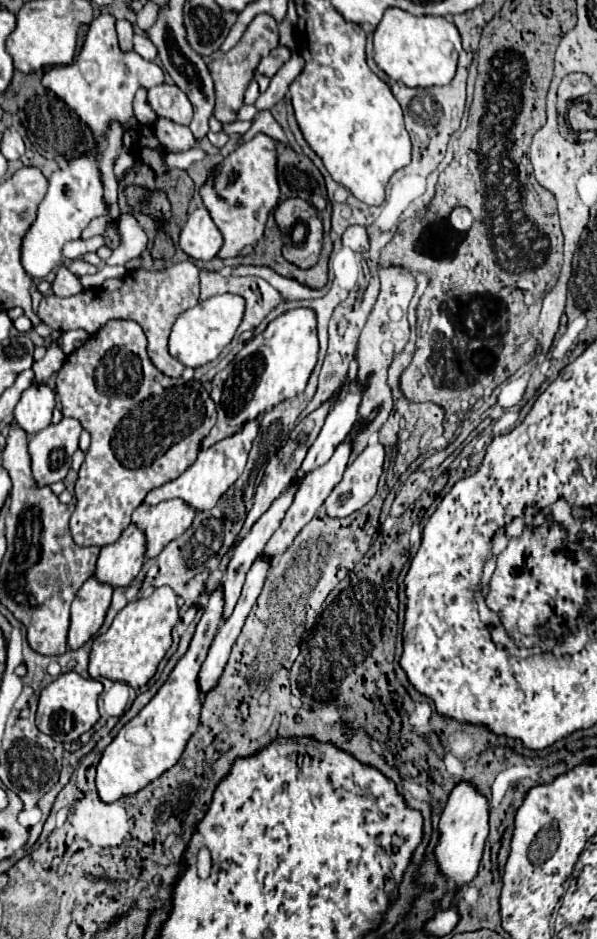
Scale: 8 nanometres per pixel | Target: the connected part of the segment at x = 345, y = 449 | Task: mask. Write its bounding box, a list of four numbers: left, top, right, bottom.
[264,431,354,559]

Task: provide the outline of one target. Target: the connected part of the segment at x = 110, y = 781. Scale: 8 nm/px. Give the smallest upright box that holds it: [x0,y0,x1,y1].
[96,587,224,803]

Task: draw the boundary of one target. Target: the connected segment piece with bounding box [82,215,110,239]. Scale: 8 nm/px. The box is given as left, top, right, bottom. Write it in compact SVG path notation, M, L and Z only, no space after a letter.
M96 217L94 221L90 221L90 225L82 231L82 239L88 239L88 237L94 237L94 235L102 235L104 233L104 227L106 227L106 221L110 221L110 217Z

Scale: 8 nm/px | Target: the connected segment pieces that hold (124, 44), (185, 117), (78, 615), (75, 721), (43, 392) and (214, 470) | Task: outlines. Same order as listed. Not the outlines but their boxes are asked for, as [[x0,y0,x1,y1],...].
[[116,19,134,51],[148,83,192,125],[68,577,112,649],[36,671,102,743],[14,383,56,435],[144,417,262,511]]

